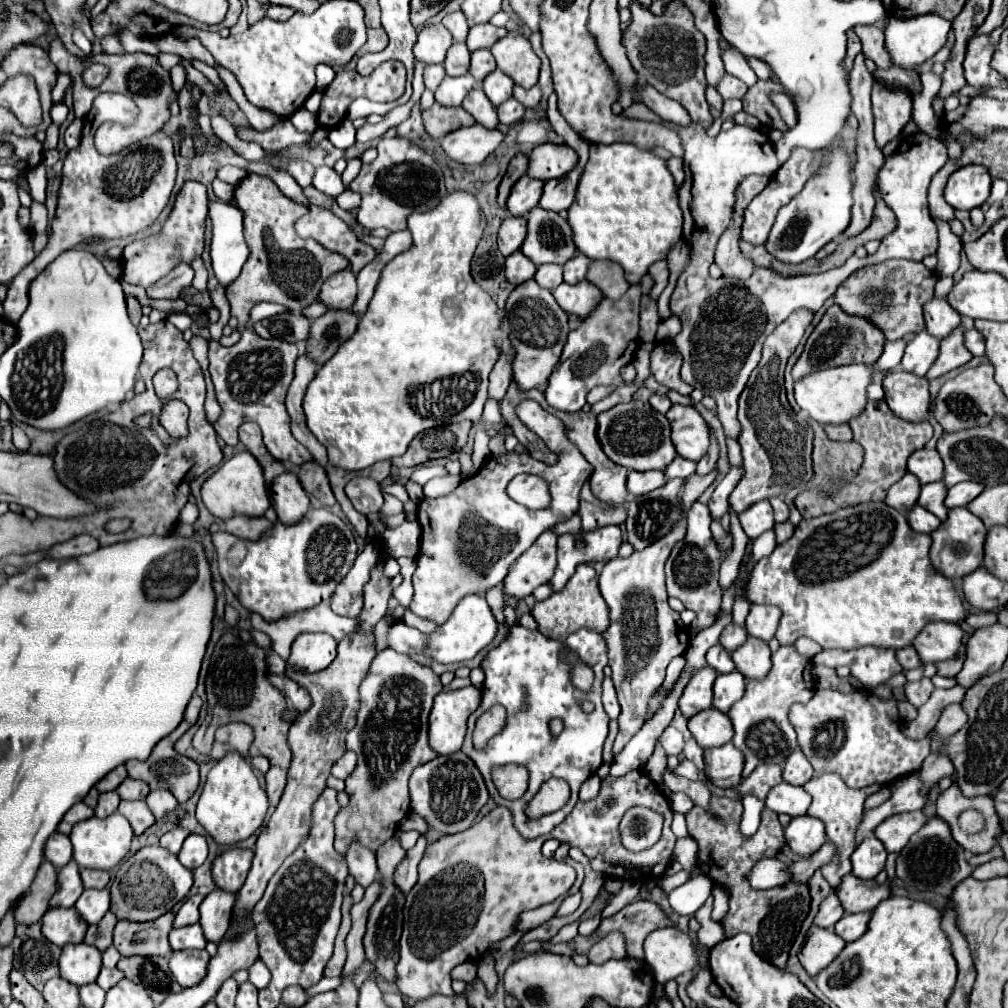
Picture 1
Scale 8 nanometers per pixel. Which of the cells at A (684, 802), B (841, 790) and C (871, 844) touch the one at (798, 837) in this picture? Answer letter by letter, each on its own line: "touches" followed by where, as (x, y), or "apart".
A: apart
B: touches (822, 822)
C: apart

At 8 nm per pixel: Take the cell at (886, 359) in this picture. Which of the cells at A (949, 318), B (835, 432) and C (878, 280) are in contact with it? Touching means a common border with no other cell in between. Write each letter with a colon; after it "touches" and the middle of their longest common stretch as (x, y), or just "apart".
A: apart
B: apart
C: touches (897, 339)

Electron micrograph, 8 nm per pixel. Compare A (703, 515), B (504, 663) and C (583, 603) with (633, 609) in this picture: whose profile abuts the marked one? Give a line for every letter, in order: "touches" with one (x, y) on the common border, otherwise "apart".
A: touches (669, 556)
B: touches (606, 647)
C: touches (605, 603)

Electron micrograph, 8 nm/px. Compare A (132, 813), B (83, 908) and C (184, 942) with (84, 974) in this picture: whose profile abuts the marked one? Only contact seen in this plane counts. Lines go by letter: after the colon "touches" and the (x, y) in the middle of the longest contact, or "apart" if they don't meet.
A: apart
B: apart
C: apart

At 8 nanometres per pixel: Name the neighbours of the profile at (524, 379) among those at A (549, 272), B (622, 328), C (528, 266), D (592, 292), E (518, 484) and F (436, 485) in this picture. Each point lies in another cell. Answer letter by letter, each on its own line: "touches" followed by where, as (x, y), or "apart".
A: touches (541, 285)
B: touches (558, 361)
C: touches (523, 282)
D: touches (558, 303)
E: apart
F: apart

